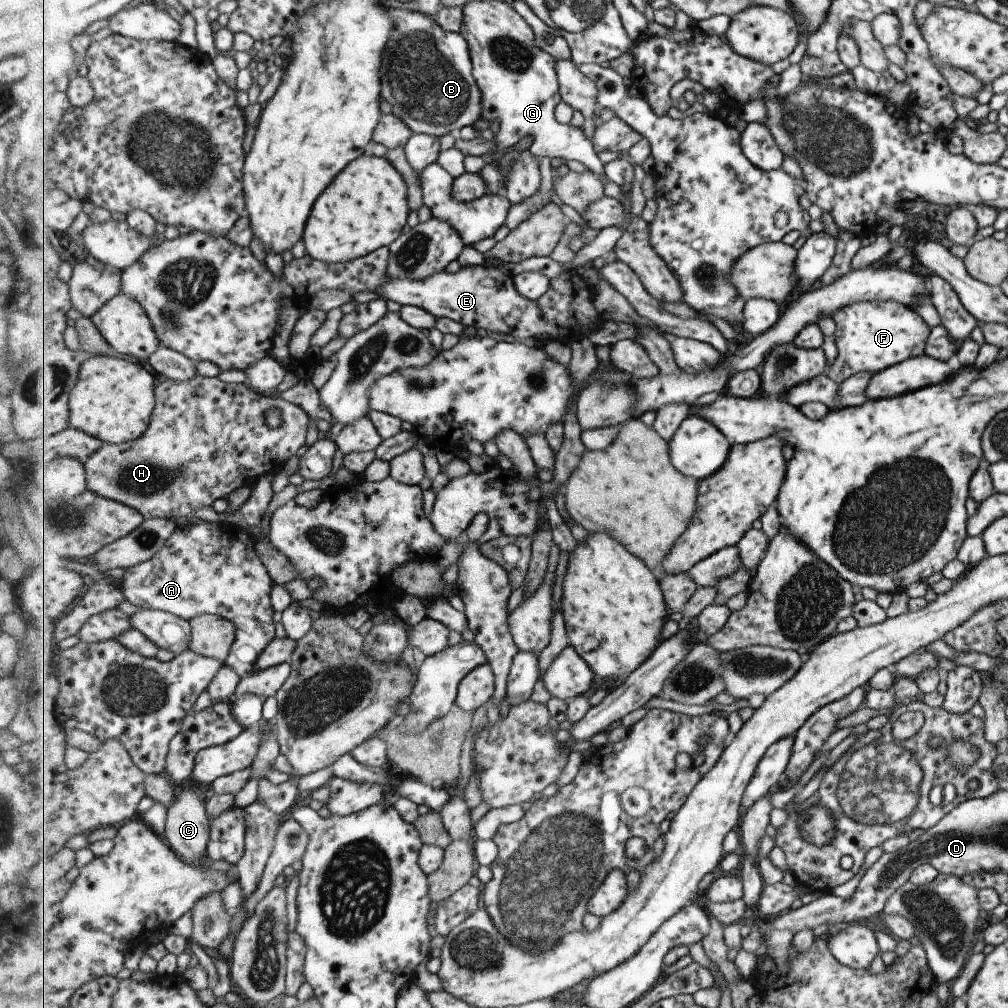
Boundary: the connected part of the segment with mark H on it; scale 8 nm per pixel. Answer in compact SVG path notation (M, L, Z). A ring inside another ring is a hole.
M202 375L186 382L167 379L157 386L156 411L145 435L129 443L105 443L85 463L87 486L101 496L137 509L145 521L189 518L193 510L217 504L221 498L227 500L239 488L255 488L260 476L280 472L285 462L293 458L301 446L305 446L307 426L309 413L304 408L281 397L259 394L249 388L247 382L226 384L221 378ZM271 408L277 408L283 414L283 424L279 428L271 428L267 424L265 414Z

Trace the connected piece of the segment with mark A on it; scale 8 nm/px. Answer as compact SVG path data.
M194 519L175 529L163 550L151 560L127 568L121 592L141 609L171 612L188 621L201 614L222 616L236 624L236 643L224 664L245 678L252 675L261 653L276 639L272 605L275 582L244 527Z

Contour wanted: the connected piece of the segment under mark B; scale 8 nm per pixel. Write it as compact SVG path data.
M392 9L394 24L396 27L392 30L392 38L389 41L389 52L384 52L383 60L383 84L382 84L382 98L386 100L392 107L392 112L399 118L402 118L414 133L425 133L431 136L436 136L438 139L441 136L449 133L456 133L461 128L475 124L479 118L482 118L482 92L480 85L477 84L475 76L473 76L472 55L468 48L468 40L465 40L463 33L447 32L437 21L425 13L409 12L405 10Z

